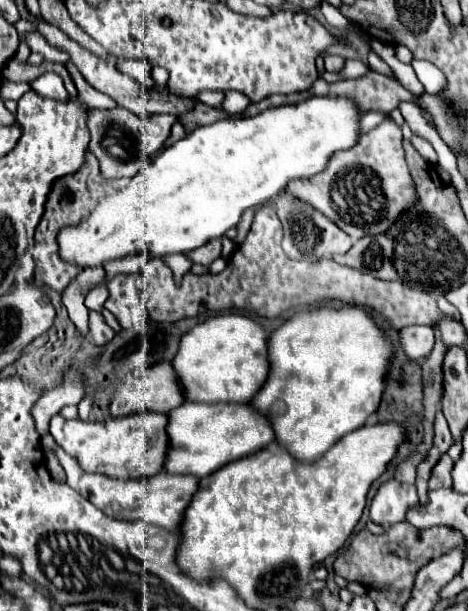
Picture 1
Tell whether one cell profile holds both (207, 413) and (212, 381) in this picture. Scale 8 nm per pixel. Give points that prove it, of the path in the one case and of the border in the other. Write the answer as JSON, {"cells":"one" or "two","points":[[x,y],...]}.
{"cells":"two","points":[[184,401],[200,402],[205,404],[216,404],[219,402],[227,404],[249,403]]}

